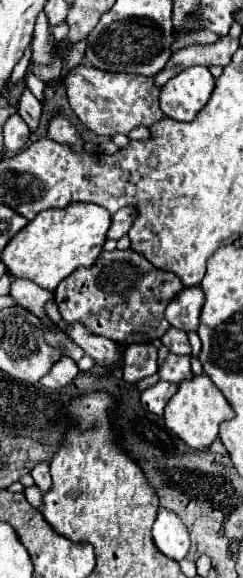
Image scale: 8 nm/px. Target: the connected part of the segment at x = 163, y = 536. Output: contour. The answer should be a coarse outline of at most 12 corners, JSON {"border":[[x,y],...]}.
{"border":[[158,510],[152,540],[164,556],[186,558],[190,536],[174,512]]}

